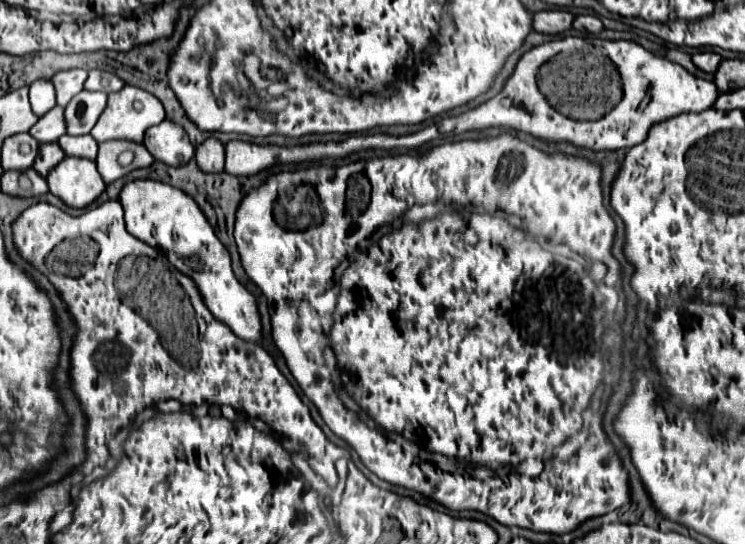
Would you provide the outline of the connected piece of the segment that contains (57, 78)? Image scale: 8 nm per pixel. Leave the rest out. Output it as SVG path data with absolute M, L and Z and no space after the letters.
M63 70L51 78L57 90L57 104L67 106L67 102L83 90L83 82L87 80L87 70Z

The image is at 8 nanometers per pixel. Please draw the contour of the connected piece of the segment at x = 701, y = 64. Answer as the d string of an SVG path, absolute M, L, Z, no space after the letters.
M701 52L701 54L693 54L693 64L703 70L703 72L709 72L713 74L717 70L721 62L721 56L719 54L713 54L713 52Z

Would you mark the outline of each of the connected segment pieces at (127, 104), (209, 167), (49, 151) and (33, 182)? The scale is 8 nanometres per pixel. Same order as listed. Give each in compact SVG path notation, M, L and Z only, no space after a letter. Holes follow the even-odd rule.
M123 86L123 90L119 90L119 92L109 96L107 108L101 114L99 122L93 126L91 136L97 142L107 142L107 140L133 140L133 142L141 142L145 130L155 126L155 124L159 124L159 122L163 122L163 120L165 120L165 110L163 110L163 104L155 96L151 96L145 90L139 90L135 86ZM135 102L141 102L139 110L135 108Z
M207 138L195 150L197 164L203 172L223 172L225 164L225 146L217 138Z
M53 142L53 144L41 144L41 148L39 148L39 158L35 158L33 168L35 168L39 174L47 176L49 170L55 168L63 158L65 158L65 154L63 154L63 150L59 150L59 146L57 146L55 142Z
M33 168L25 172L5 172L1 176L1 192L11 194L11 196L41 196L47 192L47 182L43 176L39 176Z

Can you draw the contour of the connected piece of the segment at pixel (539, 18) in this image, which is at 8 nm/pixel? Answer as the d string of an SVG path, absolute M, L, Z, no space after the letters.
M543 10L543 12L537 12L533 18L535 18L533 30L541 34L551 34L551 36L563 34L573 24L573 14L565 10Z

